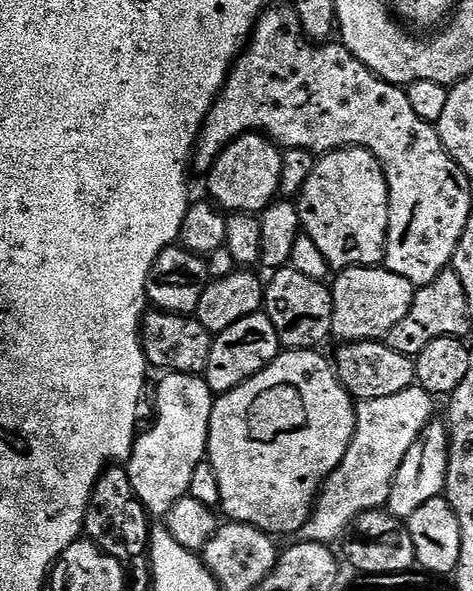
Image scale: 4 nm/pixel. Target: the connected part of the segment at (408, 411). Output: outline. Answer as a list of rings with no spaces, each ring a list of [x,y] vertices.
[[[415,384],[406,391],[398,391],[398,395],[386,395],[386,399],[370,399],[357,404],[356,426],[350,447],[346,447],[342,463],[338,463],[336,470],[324,480],[312,514],[300,528],[299,540],[331,546],[332,541],[340,536],[343,538],[351,530],[358,515],[387,506],[390,487],[398,475],[398,467],[402,467],[402,459],[406,459],[406,451],[410,451],[414,439],[418,439],[422,427],[433,420],[432,401],[433,394]]]

